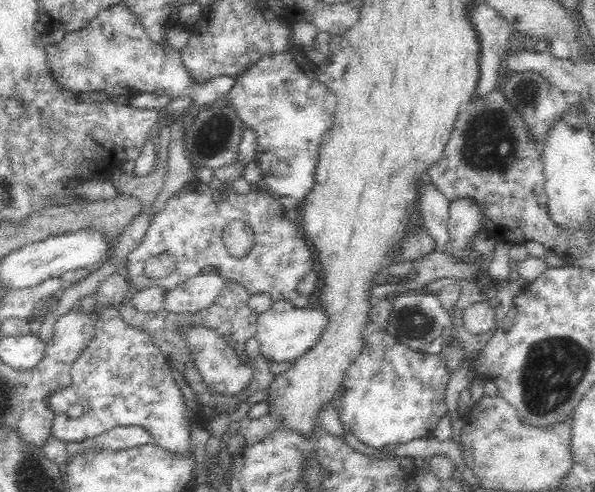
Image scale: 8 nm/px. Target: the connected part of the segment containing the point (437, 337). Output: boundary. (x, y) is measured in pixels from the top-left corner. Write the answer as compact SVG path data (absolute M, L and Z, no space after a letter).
M407 289L386 295L386 301L390 305L390 316L386 321L385 329L399 342L405 343L414 351L425 353L444 353L447 350L455 326L438 297L423 293L419 289Z

